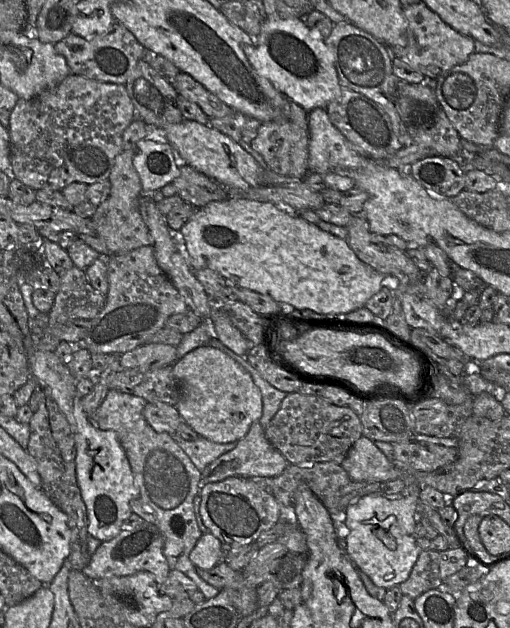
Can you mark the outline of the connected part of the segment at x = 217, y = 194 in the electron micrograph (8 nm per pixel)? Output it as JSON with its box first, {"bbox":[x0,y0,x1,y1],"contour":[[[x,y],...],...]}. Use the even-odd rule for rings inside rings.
{"bbox":[172,165,227,208],"contour":[[[181,165],[180,175],[172,184],[176,187],[177,194],[196,208],[203,207],[213,201],[227,199],[223,185],[189,165]]]}

